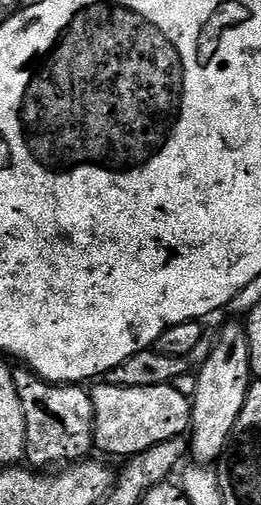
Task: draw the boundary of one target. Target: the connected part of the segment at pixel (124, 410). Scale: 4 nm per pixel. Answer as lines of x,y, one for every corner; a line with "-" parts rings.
97,383
93,387
93,444
98,450
101,448
113,457
134,457
136,453
147,451
159,443
180,438
190,428
190,398
179,395
171,383
151,387

